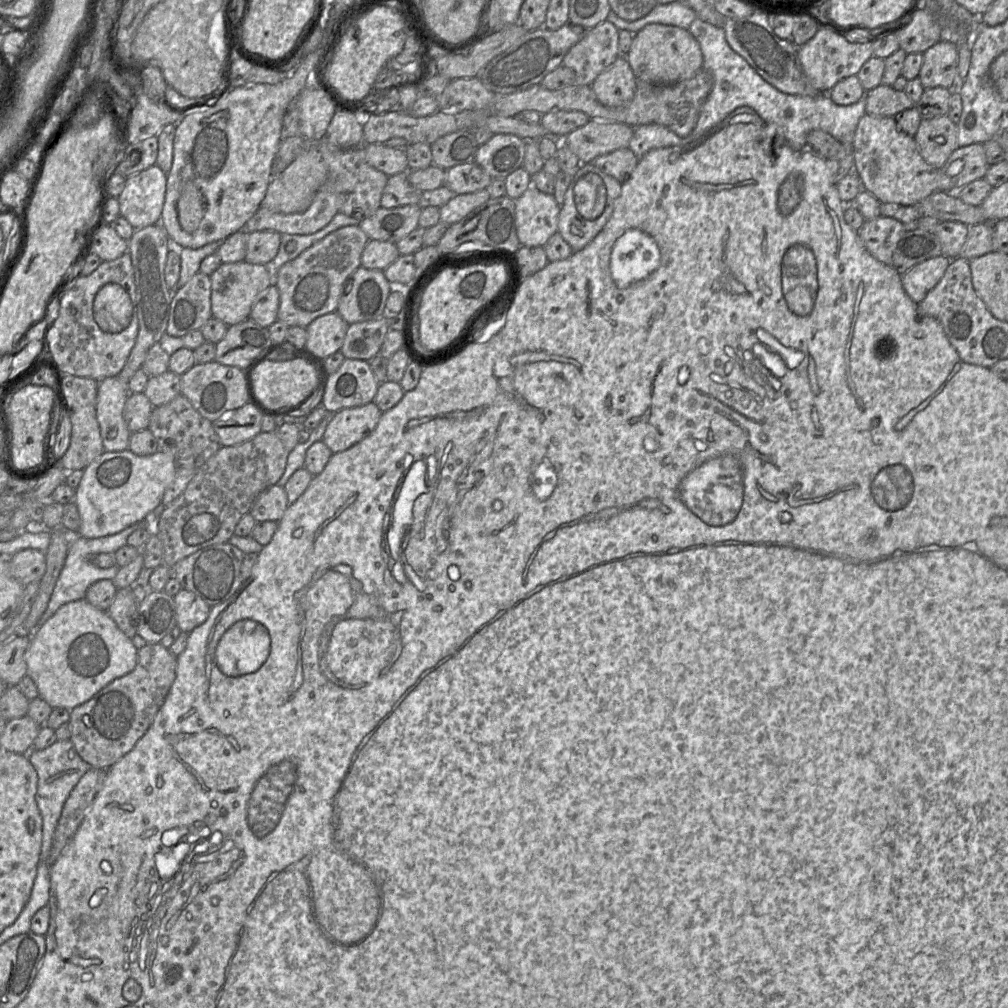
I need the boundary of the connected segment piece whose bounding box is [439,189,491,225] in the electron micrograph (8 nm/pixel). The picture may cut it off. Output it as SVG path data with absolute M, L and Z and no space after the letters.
M488 189L473 193L456 194L445 205L440 207L440 222L448 225L457 223L490 198Z

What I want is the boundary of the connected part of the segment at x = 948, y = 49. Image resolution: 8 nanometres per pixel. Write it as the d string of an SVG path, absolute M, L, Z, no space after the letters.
M941 39L923 53L919 79L924 89L957 86L958 45Z

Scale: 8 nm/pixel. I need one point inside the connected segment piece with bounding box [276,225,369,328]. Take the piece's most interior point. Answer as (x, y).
(309, 286)

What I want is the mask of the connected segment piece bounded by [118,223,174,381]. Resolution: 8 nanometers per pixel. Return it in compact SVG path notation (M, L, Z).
M160 223L135 230L133 236L128 241L127 252L131 257L136 286L138 335L126 363L118 375L121 380L129 381L133 374L142 367L148 350L155 343L159 343L162 335L166 333L172 291L174 290L170 289L166 284L164 268L168 252L172 246L169 237Z

